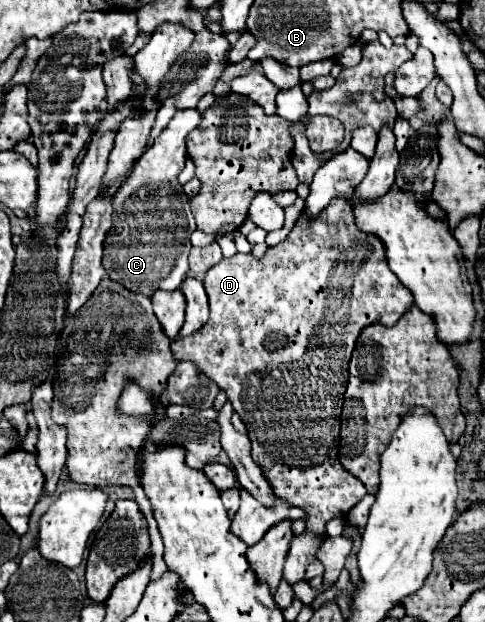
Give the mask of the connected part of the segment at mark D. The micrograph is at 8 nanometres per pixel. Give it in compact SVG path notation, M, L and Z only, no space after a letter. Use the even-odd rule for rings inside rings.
M334 198L334 202L314 218L300 214L288 238L268 248L262 258L254 258L252 254L222 258L208 270L204 288L210 300L210 320L198 332L176 338L170 350L178 362L194 362L200 374L208 374L208 378L228 394L228 400L248 428L252 458L262 468L274 494L308 512L308 532L292 540L284 564L284 580L296 584L304 578L306 566L314 562L324 524L344 516L366 496L366 486L348 470L342 470L338 462L340 412L356 338L362 328L372 322L394 326L414 304L414 298L388 268L382 240L358 230L352 204L344 198ZM270 444L282 446L284 450L270 450Z

